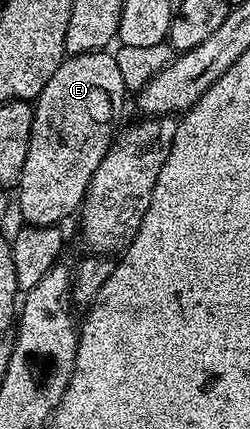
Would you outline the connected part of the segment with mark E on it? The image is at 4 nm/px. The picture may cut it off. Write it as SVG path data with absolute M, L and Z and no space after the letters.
M111 50L70 55L61 61L58 69L54 69L54 77L46 81L46 89L42 89L42 93L34 100L29 148L18 184L20 215L27 226L55 227L63 224L63 219L71 215L73 218L79 212L90 185L90 177L94 177L94 169L98 169L102 157L106 157L108 147L117 134L116 122L124 111L124 96L126 90Z

